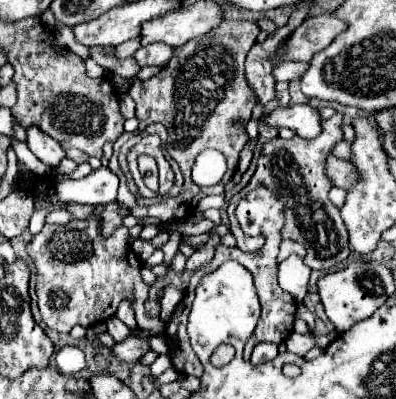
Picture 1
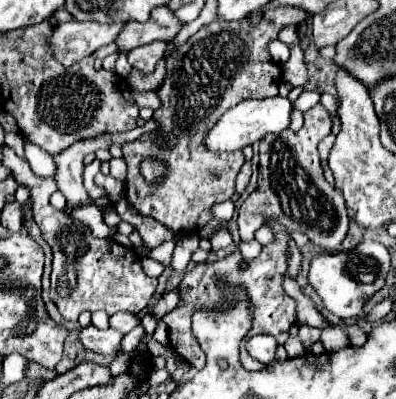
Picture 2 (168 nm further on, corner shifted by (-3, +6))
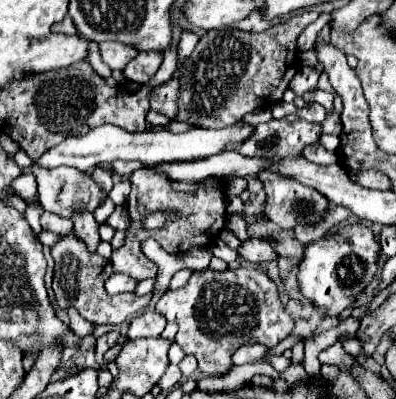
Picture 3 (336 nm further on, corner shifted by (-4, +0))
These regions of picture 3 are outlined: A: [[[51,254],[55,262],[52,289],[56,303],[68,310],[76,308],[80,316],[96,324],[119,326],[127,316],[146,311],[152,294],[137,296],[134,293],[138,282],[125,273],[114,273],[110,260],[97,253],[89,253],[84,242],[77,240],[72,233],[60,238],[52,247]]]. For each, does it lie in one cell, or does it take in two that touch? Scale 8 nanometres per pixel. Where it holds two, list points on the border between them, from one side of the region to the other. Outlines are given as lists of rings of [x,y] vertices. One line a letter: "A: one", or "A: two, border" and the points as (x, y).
A: two, border (114, 273), (104, 282), (105, 290), (112, 293), (133, 293)

